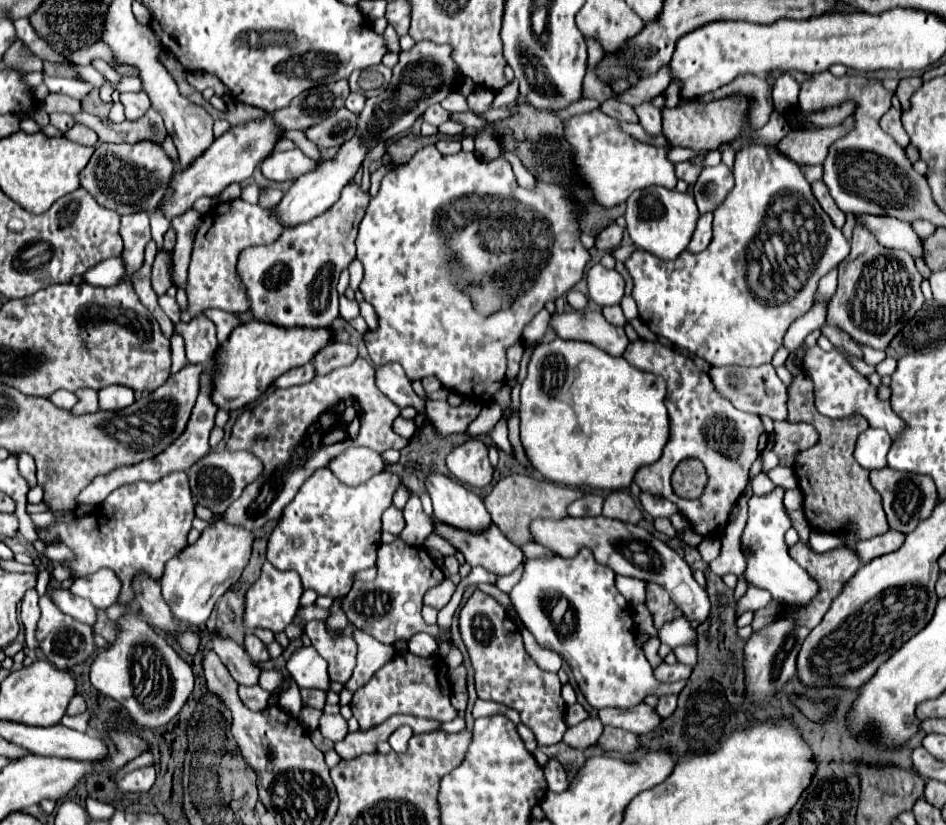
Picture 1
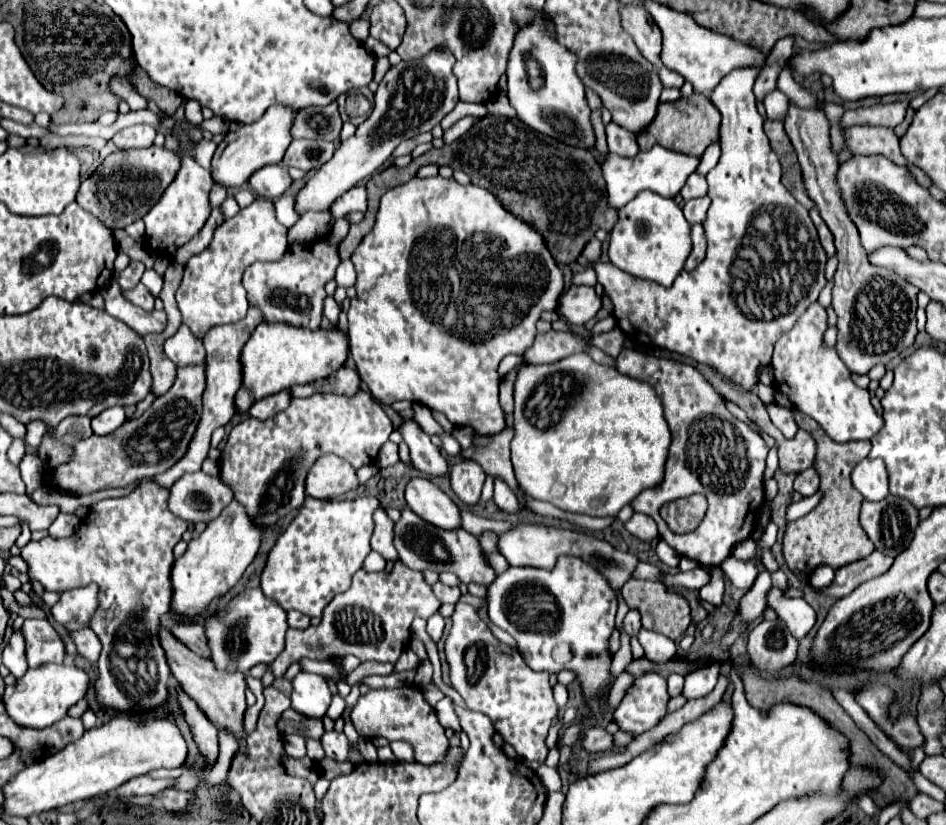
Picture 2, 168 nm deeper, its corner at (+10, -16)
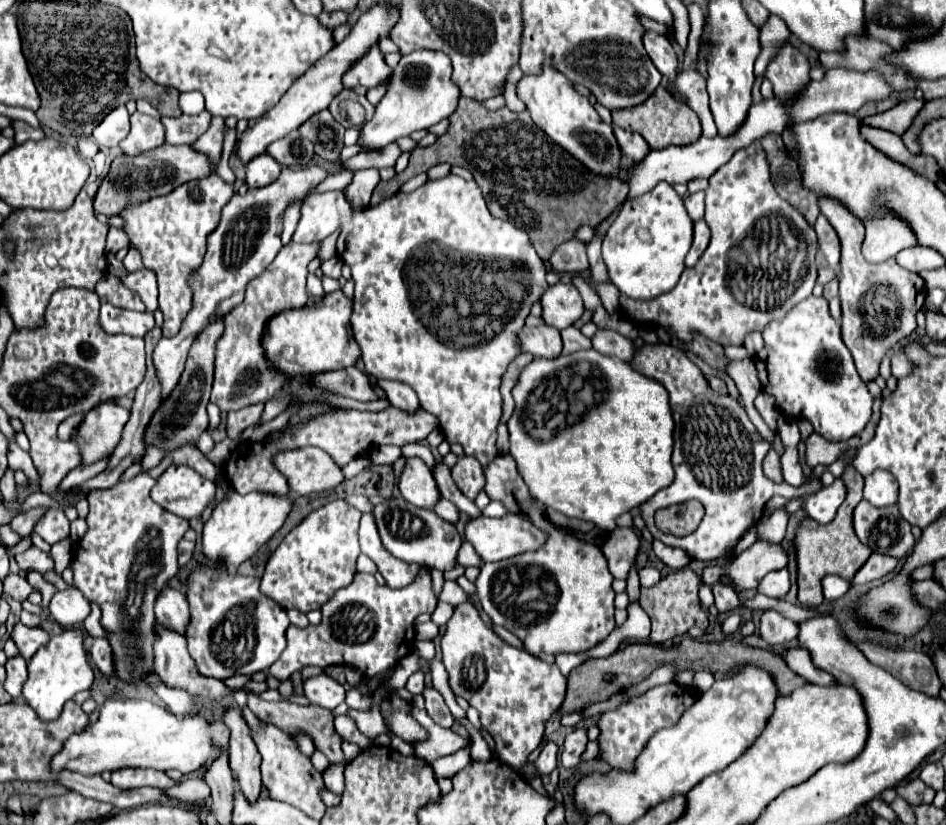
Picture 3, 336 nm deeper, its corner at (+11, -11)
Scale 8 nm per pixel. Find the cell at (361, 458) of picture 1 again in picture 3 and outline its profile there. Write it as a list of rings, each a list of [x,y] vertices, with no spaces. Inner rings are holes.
[[[315,447],[279,451],[273,465],[285,475],[293,495],[329,491],[343,481],[341,467],[335,467],[331,455]]]

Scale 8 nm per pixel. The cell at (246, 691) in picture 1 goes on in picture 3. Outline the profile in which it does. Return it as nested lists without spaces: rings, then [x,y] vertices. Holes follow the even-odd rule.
[[[119,769],[111,773],[111,783],[119,789],[137,789],[137,787],[173,787],[175,781],[169,779],[163,771],[155,769]]]

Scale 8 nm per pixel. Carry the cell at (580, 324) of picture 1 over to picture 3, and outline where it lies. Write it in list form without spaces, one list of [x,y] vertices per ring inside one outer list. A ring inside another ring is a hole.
[[[539,325],[539,327],[523,327],[517,335],[521,353],[531,353],[533,357],[555,359],[563,351],[561,335],[553,327]]]

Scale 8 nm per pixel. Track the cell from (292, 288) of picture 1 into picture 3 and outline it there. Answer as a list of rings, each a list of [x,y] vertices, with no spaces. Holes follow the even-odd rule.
[[[379,169],[357,171],[353,173],[353,183],[345,189],[345,195],[355,205],[355,209],[363,209],[369,206],[371,193],[377,183],[379,183]]]

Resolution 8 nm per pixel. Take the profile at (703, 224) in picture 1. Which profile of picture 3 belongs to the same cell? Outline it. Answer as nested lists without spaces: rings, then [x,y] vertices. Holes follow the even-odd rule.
[[[695,221],[695,239],[691,245],[691,251],[687,255],[687,265],[695,265],[699,261],[699,257],[705,253],[709,245],[709,227],[705,221]]]

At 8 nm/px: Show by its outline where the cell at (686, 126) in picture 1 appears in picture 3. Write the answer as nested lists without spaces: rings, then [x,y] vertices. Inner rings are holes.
[[[659,85],[655,89],[655,93],[647,101],[643,101],[641,105],[611,111],[611,117],[617,127],[641,133],[643,139],[653,149],[665,149],[669,145],[689,145],[701,137],[701,123],[699,123],[699,117],[695,115],[695,111],[689,105],[683,105],[683,103],[671,99],[671,95],[665,91],[663,85]]]

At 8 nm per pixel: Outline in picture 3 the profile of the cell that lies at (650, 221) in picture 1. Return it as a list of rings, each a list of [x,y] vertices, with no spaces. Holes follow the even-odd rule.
[[[657,183],[641,199],[627,199],[603,239],[611,283],[631,299],[653,299],[675,287],[693,241],[693,221],[669,183]]]

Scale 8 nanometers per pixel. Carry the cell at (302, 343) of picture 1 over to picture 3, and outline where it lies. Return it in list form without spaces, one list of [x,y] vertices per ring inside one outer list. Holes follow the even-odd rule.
[[[335,291],[327,293],[313,305],[305,305],[303,309],[287,309],[275,315],[263,337],[263,349],[269,363],[289,375],[323,373],[355,365],[361,359],[361,349],[349,327],[351,307],[353,301],[347,299],[343,291]]]

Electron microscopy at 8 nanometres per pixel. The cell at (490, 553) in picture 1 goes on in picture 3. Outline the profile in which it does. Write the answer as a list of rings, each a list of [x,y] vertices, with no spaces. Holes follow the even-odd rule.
[[[397,495],[393,499],[385,499],[383,503],[377,503],[373,507],[371,515],[375,519],[383,547],[397,559],[401,559],[405,563],[427,565],[427,567],[439,569],[439,571],[449,571],[451,567],[455,567],[457,551],[459,551],[463,539],[451,523],[437,517],[433,511],[415,507],[415,505],[407,503],[401,495]]]

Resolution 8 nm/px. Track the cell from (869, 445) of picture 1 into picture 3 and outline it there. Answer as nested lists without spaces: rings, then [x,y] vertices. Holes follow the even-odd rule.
[[[875,471],[865,479],[863,497],[875,507],[895,505],[897,493],[899,493],[899,485],[895,483],[895,477],[887,471]]]

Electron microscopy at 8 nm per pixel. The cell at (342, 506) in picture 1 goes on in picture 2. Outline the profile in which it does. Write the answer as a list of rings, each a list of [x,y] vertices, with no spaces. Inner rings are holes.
[[[306,496],[296,518],[276,540],[262,572],[262,592],[276,600],[284,610],[300,610],[306,616],[322,616],[322,610],[336,594],[350,588],[352,576],[368,556],[374,530],[372,514],[380,506],[378,498],[362,496],[356,500],[324,502]]]

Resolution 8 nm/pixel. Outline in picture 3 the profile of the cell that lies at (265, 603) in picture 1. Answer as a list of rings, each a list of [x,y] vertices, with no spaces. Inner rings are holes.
[[[195,567],[187,577],[187,601],[191,611],[191,621],[185,631],[189,645],[189,655],[197,665],[197,671],[205,677],[227,679],[233,675],[253,675],[257,671],[267,671],[283,653],[287,641],[285,631],[289,619],[283,607],[259,591],[259,579],[249,575],[239,575],[225,567]]]

